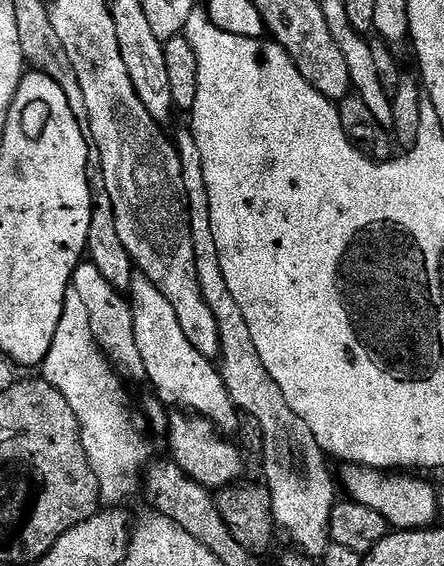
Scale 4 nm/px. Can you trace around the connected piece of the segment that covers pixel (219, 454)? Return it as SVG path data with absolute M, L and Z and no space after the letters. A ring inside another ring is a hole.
M176 414L169 419L168 448L173 464L181 468L194 482L198 482L209 490L227 488L229 484L237 483L244 472L244 460L241 449L231 439L225 438L215 424L195 414ZM241 456L241 457L240 457Z

